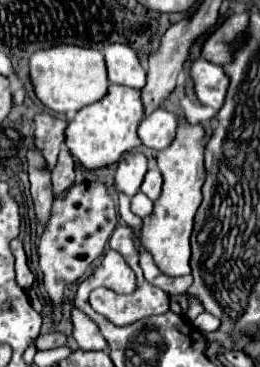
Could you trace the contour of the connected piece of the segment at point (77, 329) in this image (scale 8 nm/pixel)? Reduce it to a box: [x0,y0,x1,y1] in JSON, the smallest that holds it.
[72,307,106,351]

